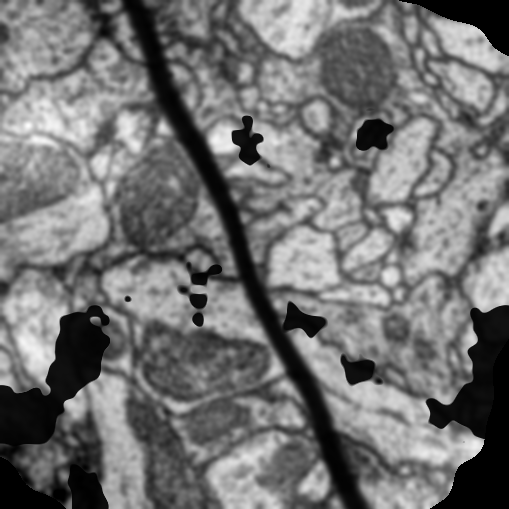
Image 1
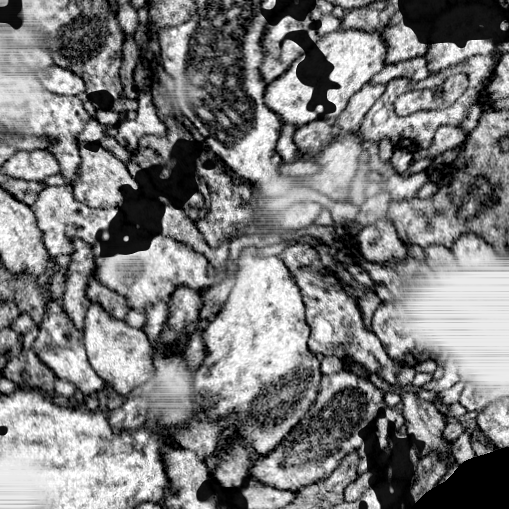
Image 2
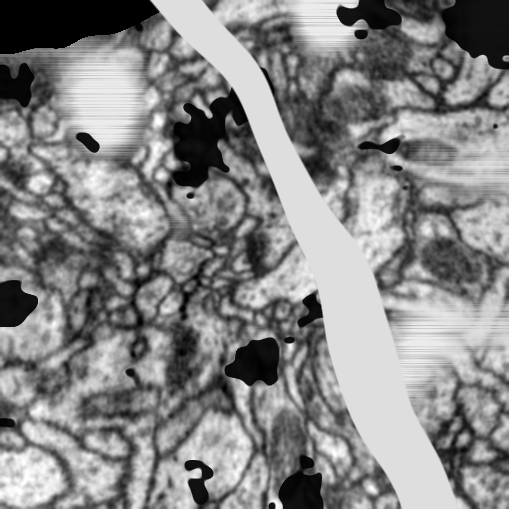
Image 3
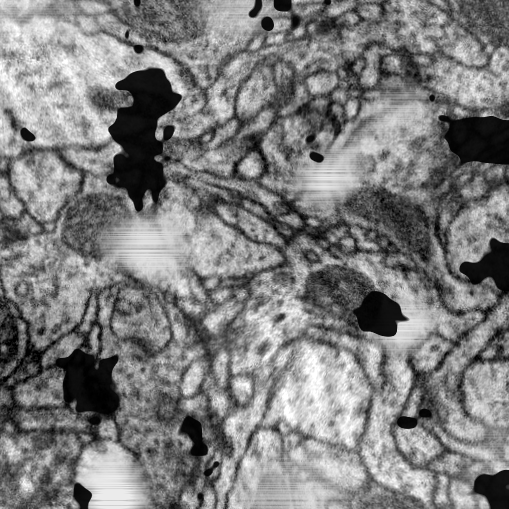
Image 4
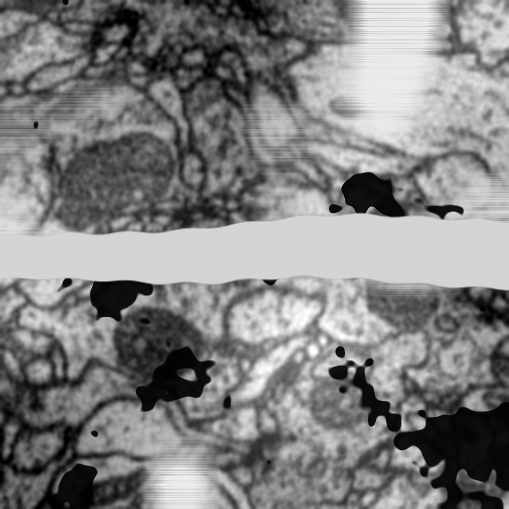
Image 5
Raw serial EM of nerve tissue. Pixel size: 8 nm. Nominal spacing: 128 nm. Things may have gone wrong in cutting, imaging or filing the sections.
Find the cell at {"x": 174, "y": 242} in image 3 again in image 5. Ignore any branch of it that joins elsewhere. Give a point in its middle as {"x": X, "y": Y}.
{"x": 192, "y": 173}

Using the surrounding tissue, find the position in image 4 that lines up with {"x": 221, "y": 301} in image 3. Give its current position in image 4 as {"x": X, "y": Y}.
{"x": 290, "y": 256}

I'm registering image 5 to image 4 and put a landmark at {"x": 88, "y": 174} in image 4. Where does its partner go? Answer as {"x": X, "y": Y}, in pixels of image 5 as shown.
{"x": 415, "y": 180}

